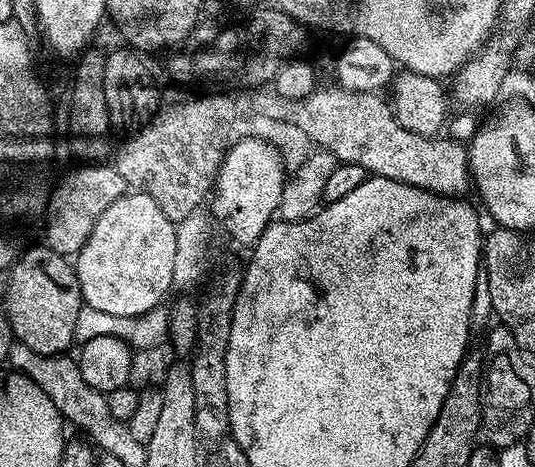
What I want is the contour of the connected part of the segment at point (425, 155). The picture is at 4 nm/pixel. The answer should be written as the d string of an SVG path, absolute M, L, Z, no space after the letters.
M263 87L254 94L251 105L259 117L267 121L284 121L287 125L296 125L305 136L321 149L328 149L339 163L357 163L357 167L365 167L372 177L384 177L424 189L439 196L461 197L466 189L472 188L471 168L467 162L467 145L452 140L447 135L426 137L413 135L413 131L405 131L401 123L397 123L395 112L390 107L388 98L379 93L365 91L349 91L332 87L323 89L316 87L305 99L290 101L285 99L274 87Z

